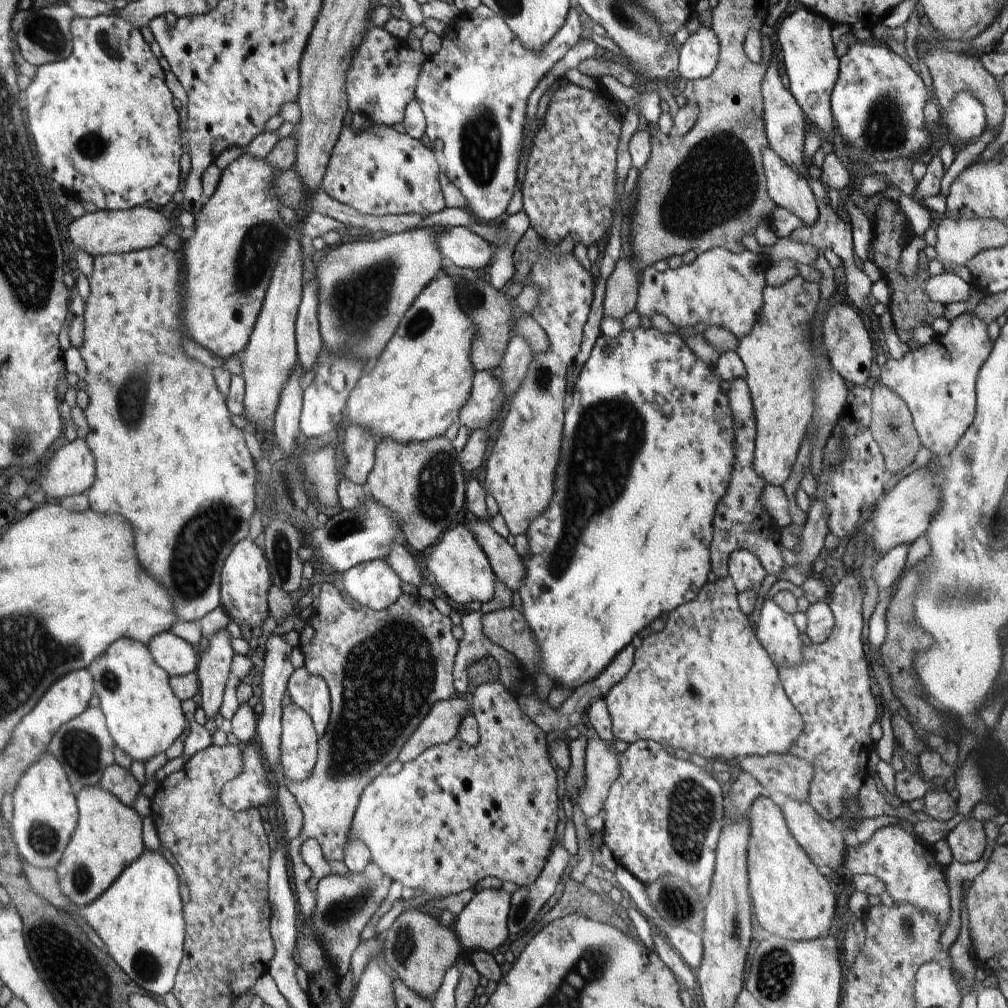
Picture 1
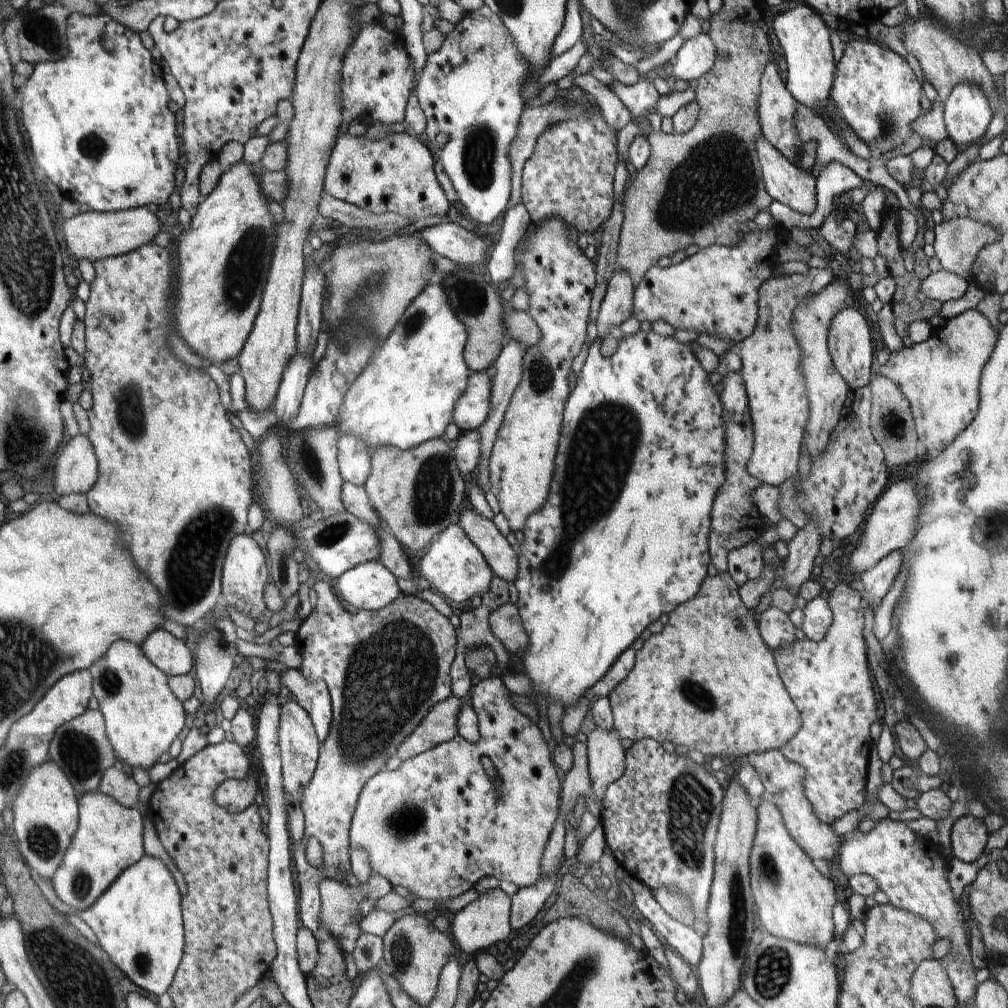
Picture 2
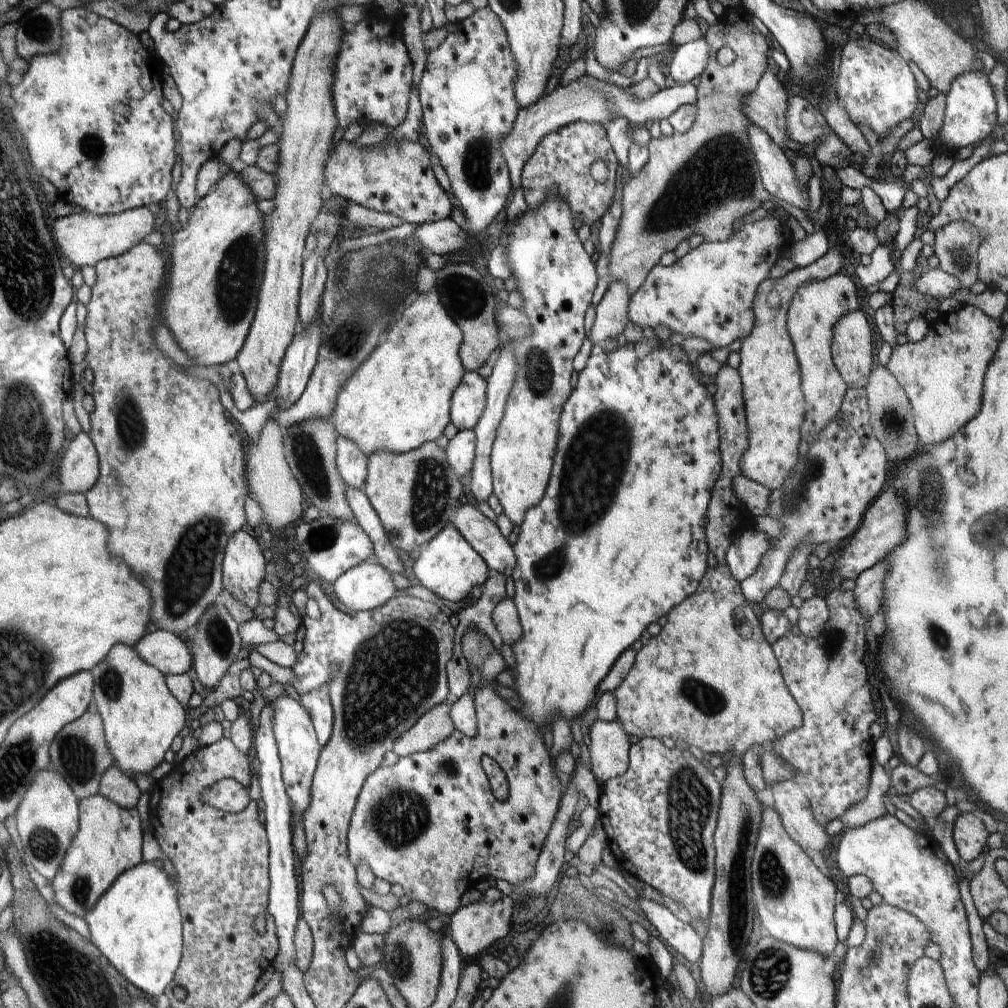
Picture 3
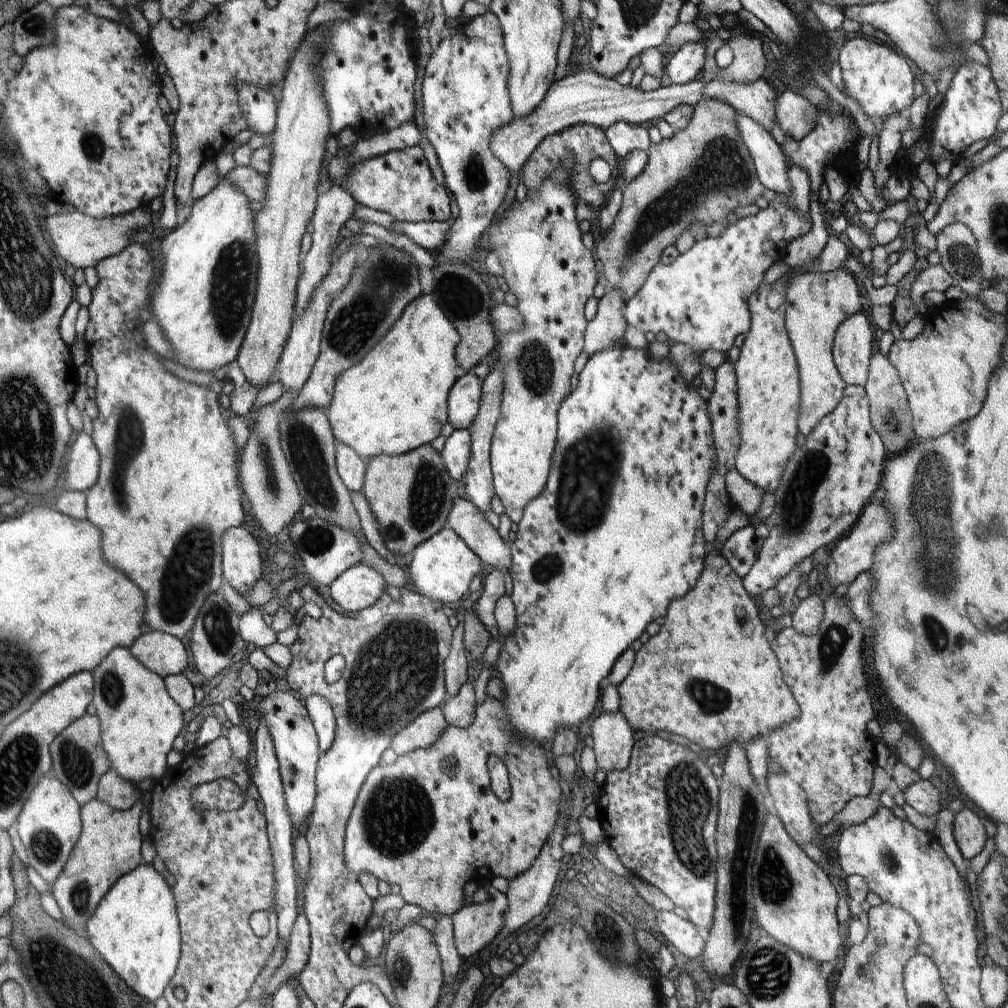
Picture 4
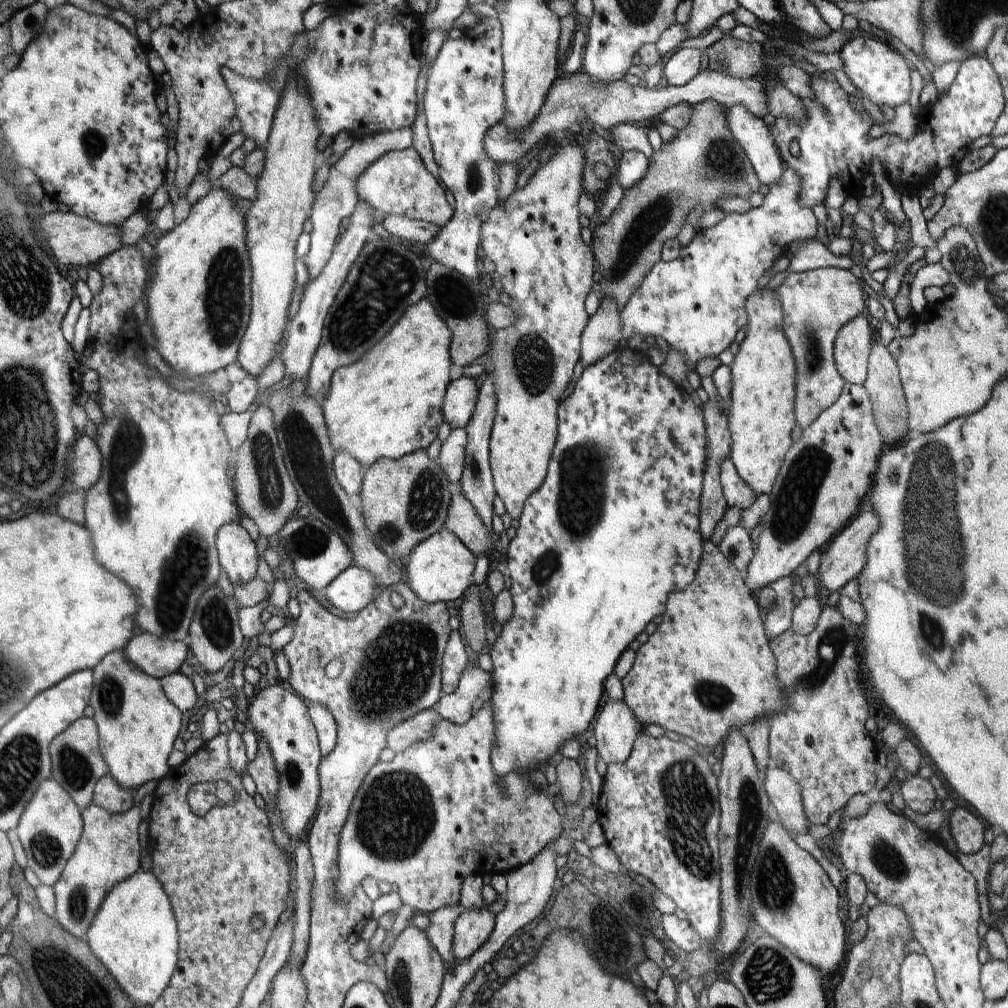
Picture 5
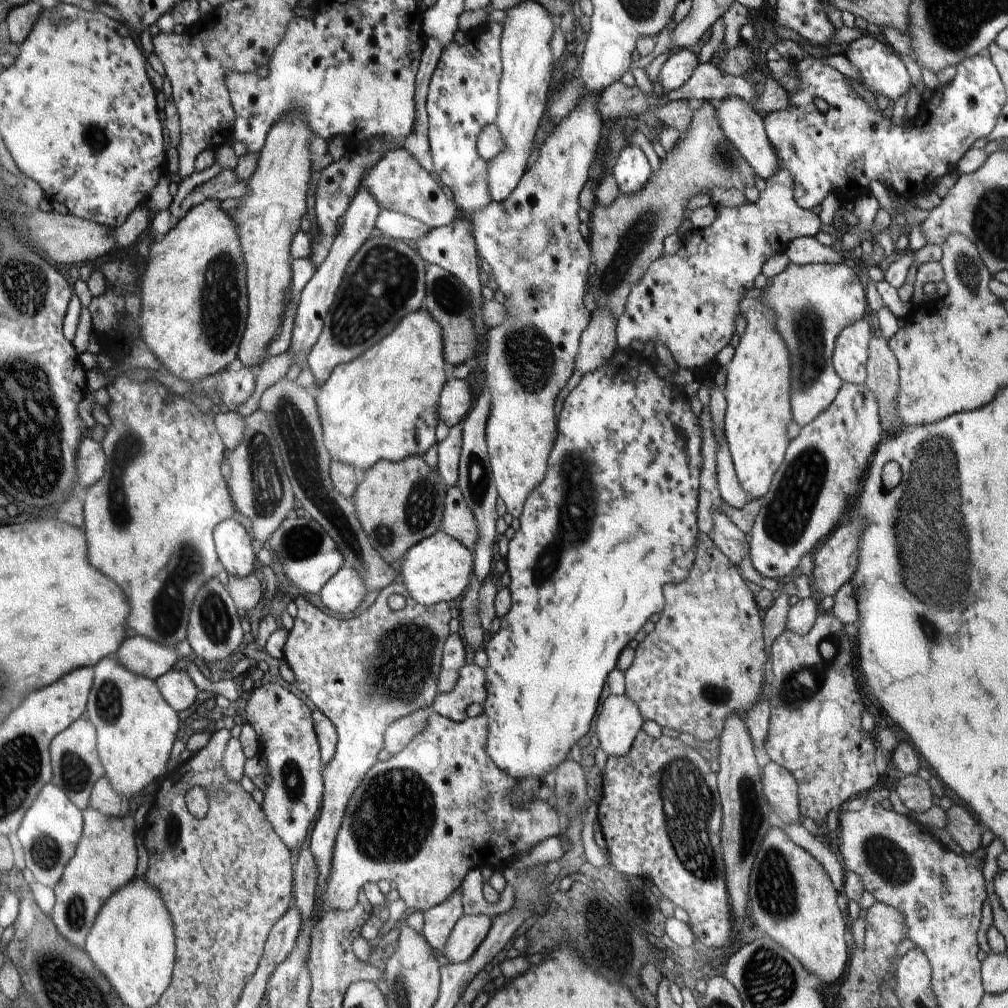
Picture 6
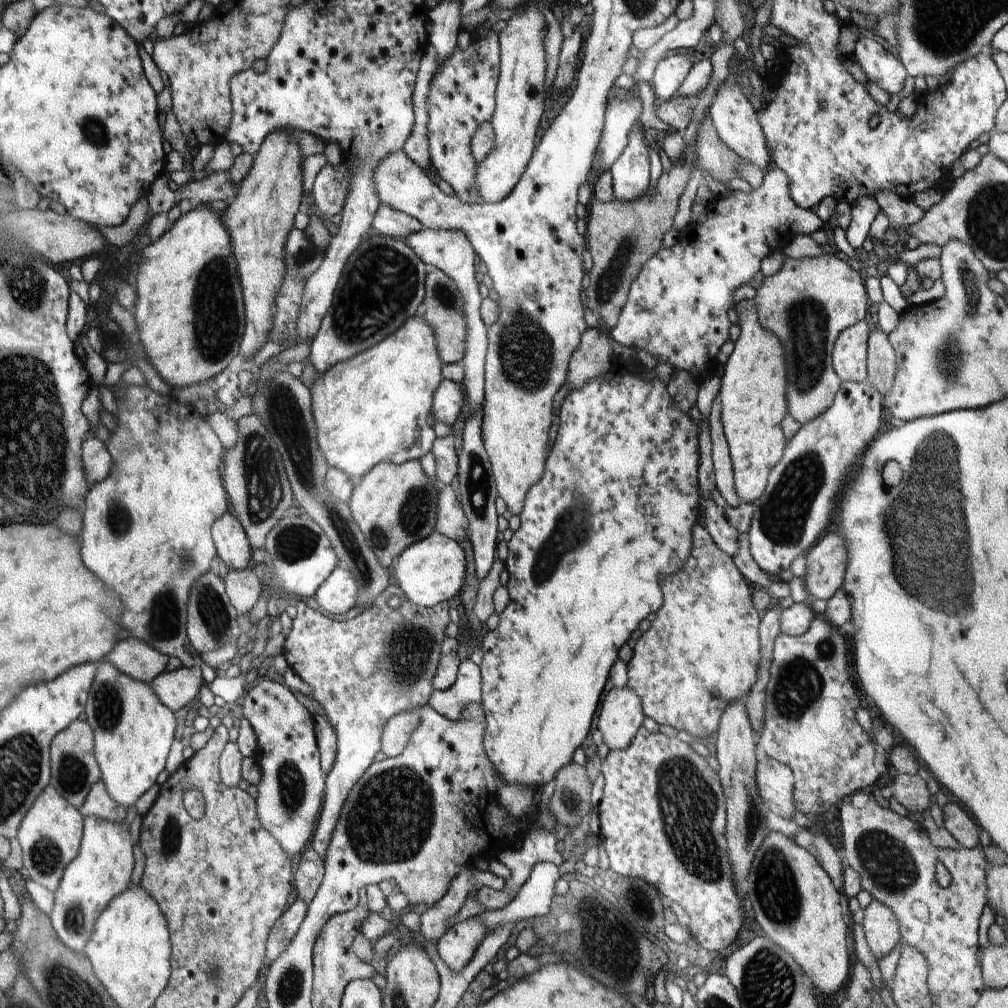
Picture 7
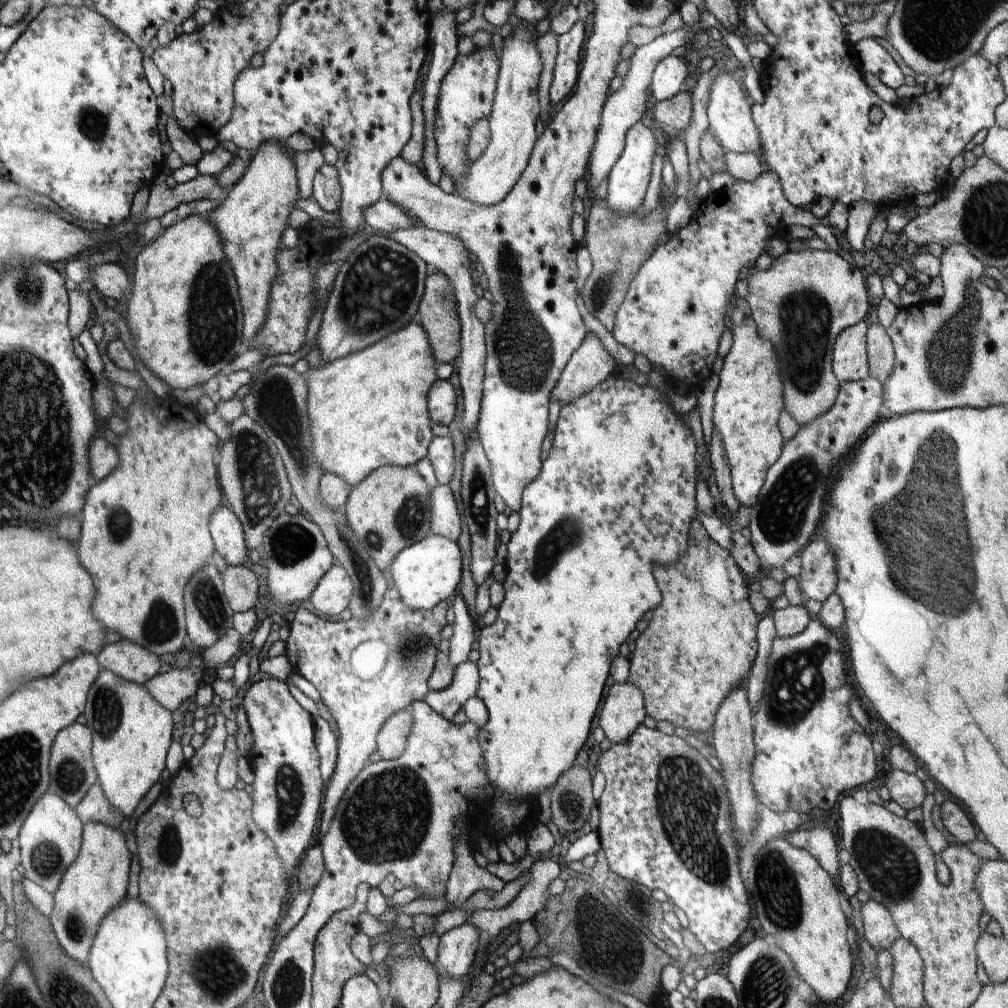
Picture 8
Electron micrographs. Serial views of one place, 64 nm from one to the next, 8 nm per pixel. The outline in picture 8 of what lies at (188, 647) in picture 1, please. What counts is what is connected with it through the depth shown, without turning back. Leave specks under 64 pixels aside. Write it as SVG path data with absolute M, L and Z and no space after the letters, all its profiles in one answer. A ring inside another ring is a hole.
M128 639L104 645L97 659L102 669L142 685L154 678L162 665L160 656Z

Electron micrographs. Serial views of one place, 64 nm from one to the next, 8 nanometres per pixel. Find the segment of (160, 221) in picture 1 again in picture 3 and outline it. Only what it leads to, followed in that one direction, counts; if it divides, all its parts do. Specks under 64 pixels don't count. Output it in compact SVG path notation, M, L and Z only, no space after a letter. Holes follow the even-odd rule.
M148 207L126 210L118 214L98 216L92 212L72 213L58 217L52 224L52 238L58 244L58 250L76 266L94 266L101 260L117 257L128 252L132 246L140 244L145 236L156 229L154 214Z

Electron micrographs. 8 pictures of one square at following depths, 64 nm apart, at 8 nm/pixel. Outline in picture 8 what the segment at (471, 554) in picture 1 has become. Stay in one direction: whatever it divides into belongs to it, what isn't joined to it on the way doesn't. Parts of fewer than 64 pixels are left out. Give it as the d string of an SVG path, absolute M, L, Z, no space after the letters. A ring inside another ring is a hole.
M434 533L406 547L390 564L390 576L402 602L415 611L430 610L455 594L460 584L461 572L462 556L458 544Z

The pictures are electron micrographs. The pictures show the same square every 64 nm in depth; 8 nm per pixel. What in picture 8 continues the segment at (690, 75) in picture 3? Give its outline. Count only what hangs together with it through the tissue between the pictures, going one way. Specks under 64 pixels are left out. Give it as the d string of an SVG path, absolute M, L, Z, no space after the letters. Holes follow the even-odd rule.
M668 55L656 64L650 90L656 100L668 100L683 90L687 76L687 66L680 57Z

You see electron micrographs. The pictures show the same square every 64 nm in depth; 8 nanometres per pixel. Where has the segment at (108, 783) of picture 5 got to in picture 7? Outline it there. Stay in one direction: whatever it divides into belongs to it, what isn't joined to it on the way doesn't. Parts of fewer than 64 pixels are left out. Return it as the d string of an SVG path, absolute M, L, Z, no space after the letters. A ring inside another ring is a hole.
M100 780L92 785L86 797L86 802L80 806L79 811L83 818L86 818L86 816L98 816L102 820L120 824L126 818L127 809L120 806L120 804L116 804L116 800L110 798L104 782Z

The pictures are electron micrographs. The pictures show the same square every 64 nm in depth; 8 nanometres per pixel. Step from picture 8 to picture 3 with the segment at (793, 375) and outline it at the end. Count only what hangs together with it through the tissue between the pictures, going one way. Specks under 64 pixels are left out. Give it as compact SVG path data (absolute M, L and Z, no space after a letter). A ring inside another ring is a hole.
M836 273L828 280L806 282L804 286L800 286L794 292L788 307L786 326L799 362L802 392L806 402L804 422L800 425L800 432L801 438L806 440L808 446L826 428L826 424L836 418L849 387L834 366L830 346L836 322L844 314L859 310L858 289L851 277Z

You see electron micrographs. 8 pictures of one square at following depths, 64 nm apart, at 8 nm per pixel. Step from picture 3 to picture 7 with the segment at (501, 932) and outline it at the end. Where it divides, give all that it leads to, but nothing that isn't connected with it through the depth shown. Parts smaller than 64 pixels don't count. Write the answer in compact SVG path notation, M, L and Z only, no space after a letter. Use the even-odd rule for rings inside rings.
M477 917L454 924L436 943L440 958L450 970L460 972L472 960L486 933L486 926Z

